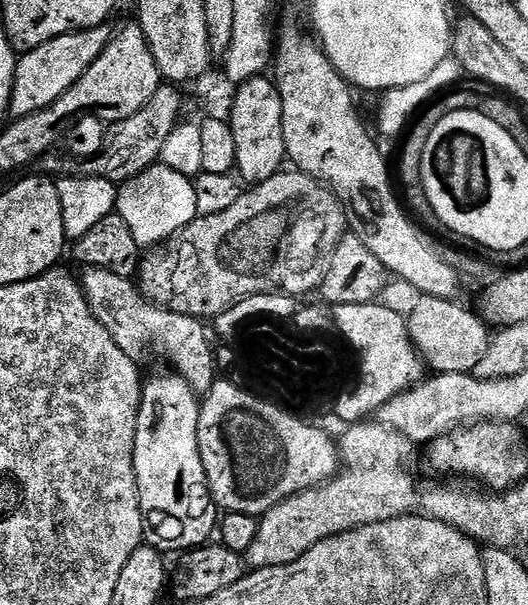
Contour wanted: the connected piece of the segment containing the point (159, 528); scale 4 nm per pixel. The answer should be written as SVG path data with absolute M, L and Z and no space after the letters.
M170 376L146 378L133 455L145 541L164 555L182 554L206 545L217 529L217 506L207 486L197 443L201 401L182 377Z

